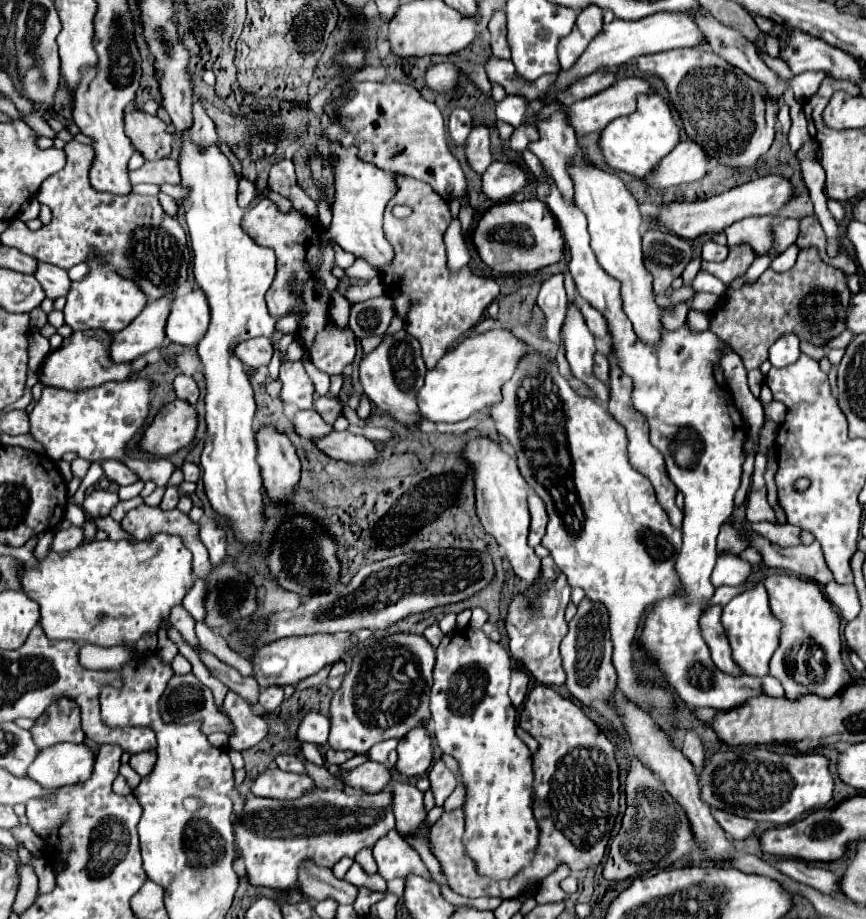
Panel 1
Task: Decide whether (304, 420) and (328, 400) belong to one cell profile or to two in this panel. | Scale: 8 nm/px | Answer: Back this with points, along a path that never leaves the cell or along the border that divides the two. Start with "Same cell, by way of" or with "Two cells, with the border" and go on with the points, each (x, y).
Two cells, with the border (313, 408), (316, 410), (316, 413), (320, 414), (320, 417), (322, 417), (322, 419), (326, 423), (333, 425)

